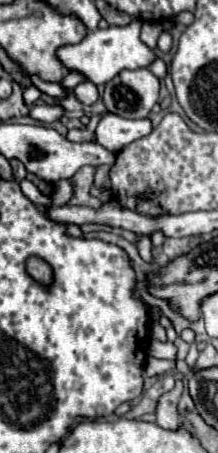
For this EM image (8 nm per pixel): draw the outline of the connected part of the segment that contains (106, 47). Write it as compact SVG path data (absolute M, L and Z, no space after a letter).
M134 17L132 23L126 27L94 29L82 39L82 43L72 45L72 47L62 47L58 51L58 57L64 63L64 67L68 67L70 71L80 71L94 85L104 85L124 69L140 69L140 67L148 67L150 63L154 63L156 53L140 39L140 25L142 25L140 19Z

